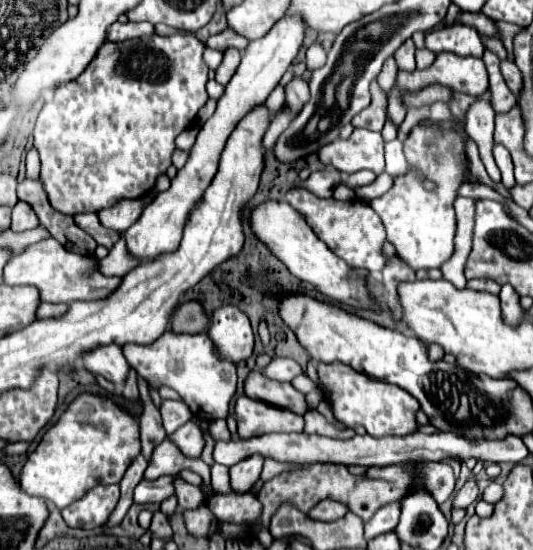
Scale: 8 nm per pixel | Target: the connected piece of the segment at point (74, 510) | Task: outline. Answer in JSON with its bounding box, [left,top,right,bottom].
[61,485,119,529]

